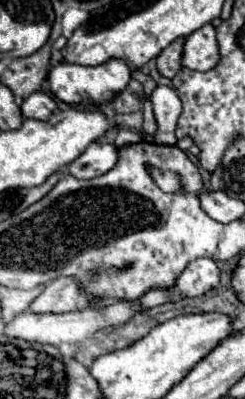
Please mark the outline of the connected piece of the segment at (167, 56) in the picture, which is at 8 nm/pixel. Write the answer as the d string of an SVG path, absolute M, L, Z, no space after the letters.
M176 39L158 55L156 67L158 67L158 73L162 77L172 79L182 69L182 63L180 63L180 59L182 59L182 43L184 43L184 39Z

